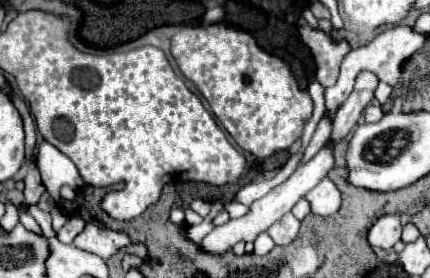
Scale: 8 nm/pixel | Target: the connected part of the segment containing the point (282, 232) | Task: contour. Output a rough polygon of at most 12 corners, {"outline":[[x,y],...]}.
{"outline":[[288,212],[268,228],[278,246],[294,242],[300,220]]}

